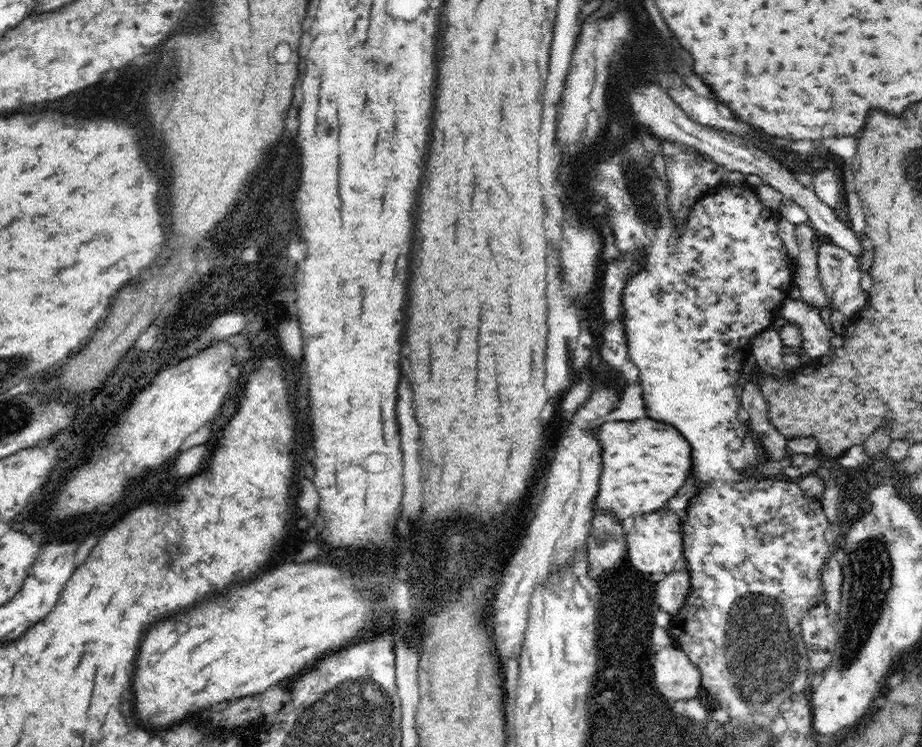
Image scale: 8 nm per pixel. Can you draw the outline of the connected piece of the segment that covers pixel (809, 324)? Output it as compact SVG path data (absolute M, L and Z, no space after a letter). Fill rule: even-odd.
M785 297L778 306L779 316L782 316L787 321L790 321L800 329L802 335L802 346L800 350L805 354L809 360L816 360L822 356L832 357L834 354L834 348L830 345L830 338L833 337L833 333L830 333L828 326L824 324L820 317L819 308L808 306L801 297Z

